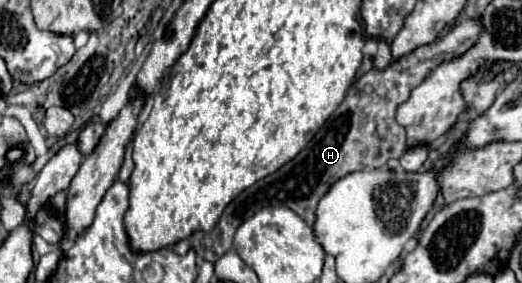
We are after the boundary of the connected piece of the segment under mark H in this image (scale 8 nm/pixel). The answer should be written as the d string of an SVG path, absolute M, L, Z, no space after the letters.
M480 17L466 19L462 23L456 23L444 37L436 39L436 43L424 45L412 51L410 55L404 55L402 59L390 63L386 71L370 69L360 79L356 79L354 85L348 89L342 105L290 163L286 163L276 173L260 179L258 183L242 191L226 207L220 223L208 235L196 231L190 237L194 251L202 255L206 261L214 263L232 249L234 233L240 227L240 223L252 217L262 207L288 207L296 211L312 227L316 221L318 201L328 193L328 187L332 187L336 179L342 179L352 171L384 167L388 159L400 159L400 155L406 151L406 131L394 119L396 107L404 103L404 99L408 99L408 95L412 93L412 87L418 87L440 63L460 57L464 55L464 51L474 47L476 39L480 37L480 31L484 31Z

